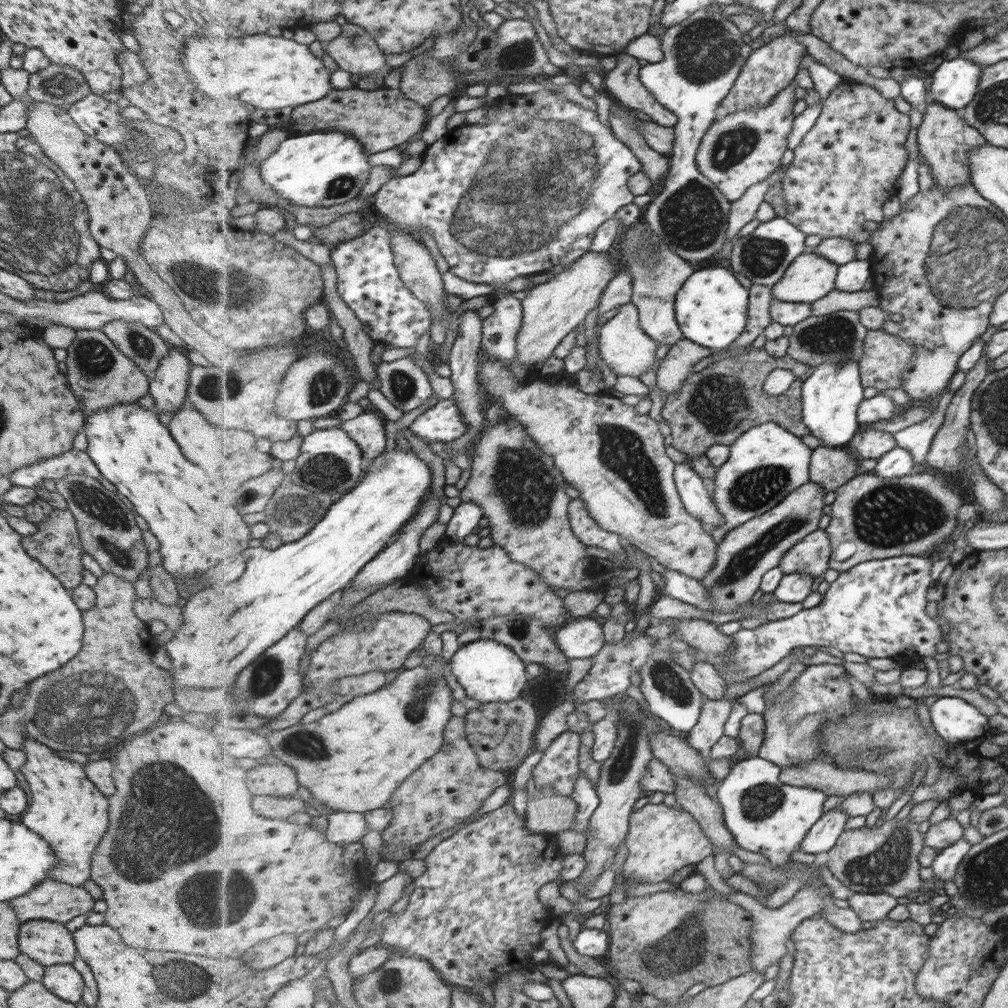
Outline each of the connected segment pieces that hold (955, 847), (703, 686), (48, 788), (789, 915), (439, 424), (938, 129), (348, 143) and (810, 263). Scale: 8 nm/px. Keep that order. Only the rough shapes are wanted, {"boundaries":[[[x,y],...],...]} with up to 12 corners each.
{"boundaries":[[[957,840],[929,865],[933,880],[955,878],[971,845]],[[697,661],[689,671],[706,700],[725,696],[728,681],[713,663]],[[25,737],[31,798],[18,819],[81,887],[109,824],[82,765]],[[829,886],[803,887],[777,909],[740,893],[723,895],[753,917],[753,972],[789,952],[803,921],[834,899]],[[453,397],[438,401],[408,429],[425,444],[469,433]],[[927,100],[916,143],[943,191],[970,184],[967,158],[987,143],[953,110]],[[343,131],[291,136],[259,166],[290,204],[329,207],[369,182]],[[807,251],[772,287],[774,298],[816,303],[836,289],[839,269]]]}

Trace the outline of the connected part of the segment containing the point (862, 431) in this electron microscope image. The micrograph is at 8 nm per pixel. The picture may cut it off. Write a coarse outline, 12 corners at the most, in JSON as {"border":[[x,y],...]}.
{"border":[[860,424],[847,445],[858,459],[879,460],[896,447],[893,434]]}

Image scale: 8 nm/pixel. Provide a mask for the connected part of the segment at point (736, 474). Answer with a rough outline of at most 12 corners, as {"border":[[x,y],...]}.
{"border":[[778,423],[744,433],[715,474],[729,532],[811,478],[814,450]]}

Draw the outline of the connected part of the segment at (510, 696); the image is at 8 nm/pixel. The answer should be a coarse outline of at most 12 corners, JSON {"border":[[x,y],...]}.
{"border":[[501,642],[467,643],[449,663],[470,703],[522,697],[526,662]]}

